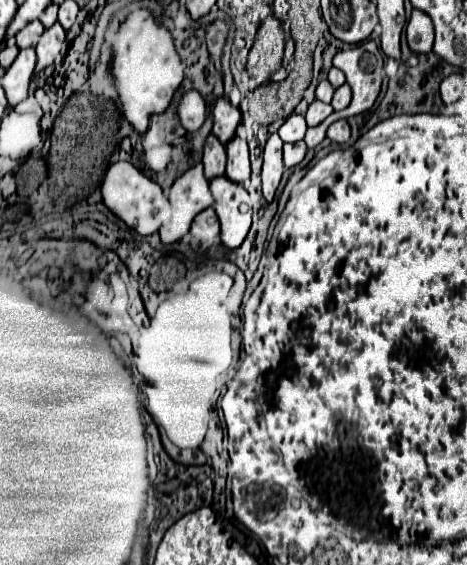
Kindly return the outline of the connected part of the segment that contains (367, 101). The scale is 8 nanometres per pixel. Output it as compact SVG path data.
M365 40L353 48L347 48L347 50L341 50L335 54L333 58L333 66L337 66L339 70L343 70L343 74L347 76L349 84L351 84L351 90L353 90L353 100L351 104L341 110L341 112L333 112L329 114L319 126L313 126L313 128L307 128L307 134L305 134L305 142L309 148L315 148L323 138L325 138L325 130L329 124L333 124L335 120L341 120L341 118L349 118L349 116L355 116L355 114L361 114L365 110L369 110L373 106L373 102L377 100L377 94L381 90L381 80L383 80L383 56L381 56L381 50L379 46L373 42L373 40Z

